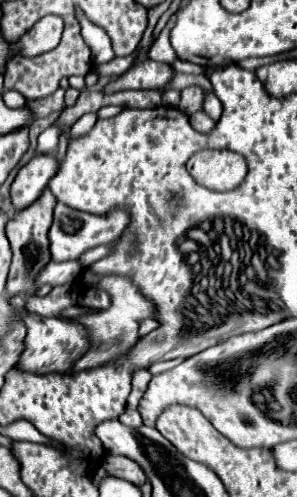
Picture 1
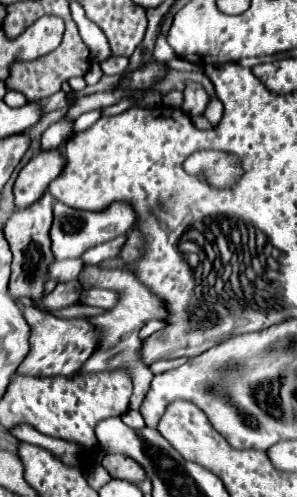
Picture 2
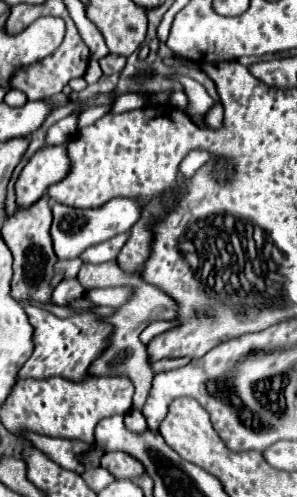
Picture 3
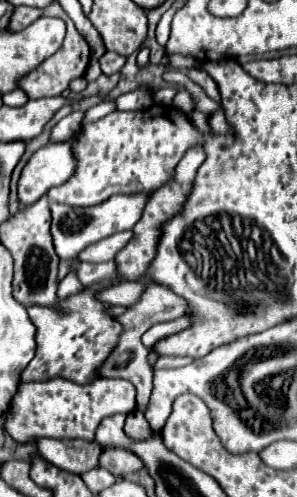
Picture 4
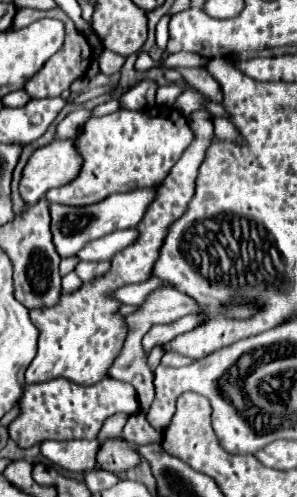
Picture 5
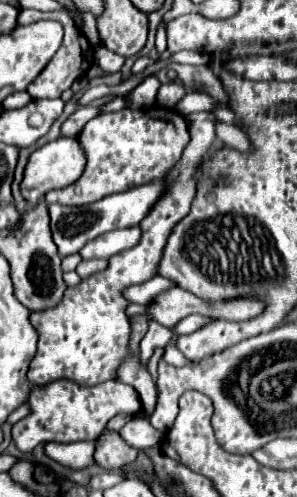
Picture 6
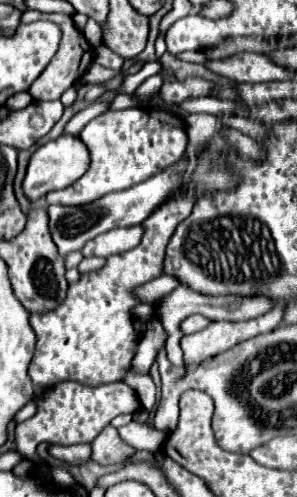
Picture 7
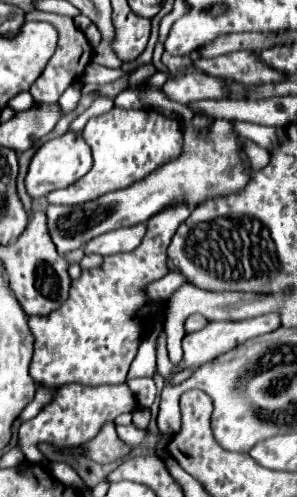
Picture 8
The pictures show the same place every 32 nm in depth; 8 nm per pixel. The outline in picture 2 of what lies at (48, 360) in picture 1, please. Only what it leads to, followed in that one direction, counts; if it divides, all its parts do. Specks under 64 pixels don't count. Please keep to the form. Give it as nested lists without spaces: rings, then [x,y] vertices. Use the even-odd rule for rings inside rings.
[[[32,306],[22,308],[24,318],[30,326],[30,352],[22,360],[18,372],[28,376],[76,376],[80,364],[94,352],[96,348],[96,330],[86,322],[86,318],[60,320],[52,314],[40,312]]]

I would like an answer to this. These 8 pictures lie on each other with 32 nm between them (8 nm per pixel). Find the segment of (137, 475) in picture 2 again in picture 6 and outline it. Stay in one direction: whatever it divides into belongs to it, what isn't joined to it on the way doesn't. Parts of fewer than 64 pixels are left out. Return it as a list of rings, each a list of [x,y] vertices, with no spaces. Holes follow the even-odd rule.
[[[104,432],[104,436],[100,436],[96,444],[98,446],[94,452],[94,460],[106,470],[124,470],[126,466],[136,462],[138,450],[128,446],[116,432]]]

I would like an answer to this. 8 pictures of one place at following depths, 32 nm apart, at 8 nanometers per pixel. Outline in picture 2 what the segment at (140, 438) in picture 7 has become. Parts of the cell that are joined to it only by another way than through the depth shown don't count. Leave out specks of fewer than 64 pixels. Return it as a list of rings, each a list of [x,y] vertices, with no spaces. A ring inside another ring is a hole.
[[[128,410],[121,416],[122,421],[133,430],[140,430],[145,426],[144,419],[138,410]]]

